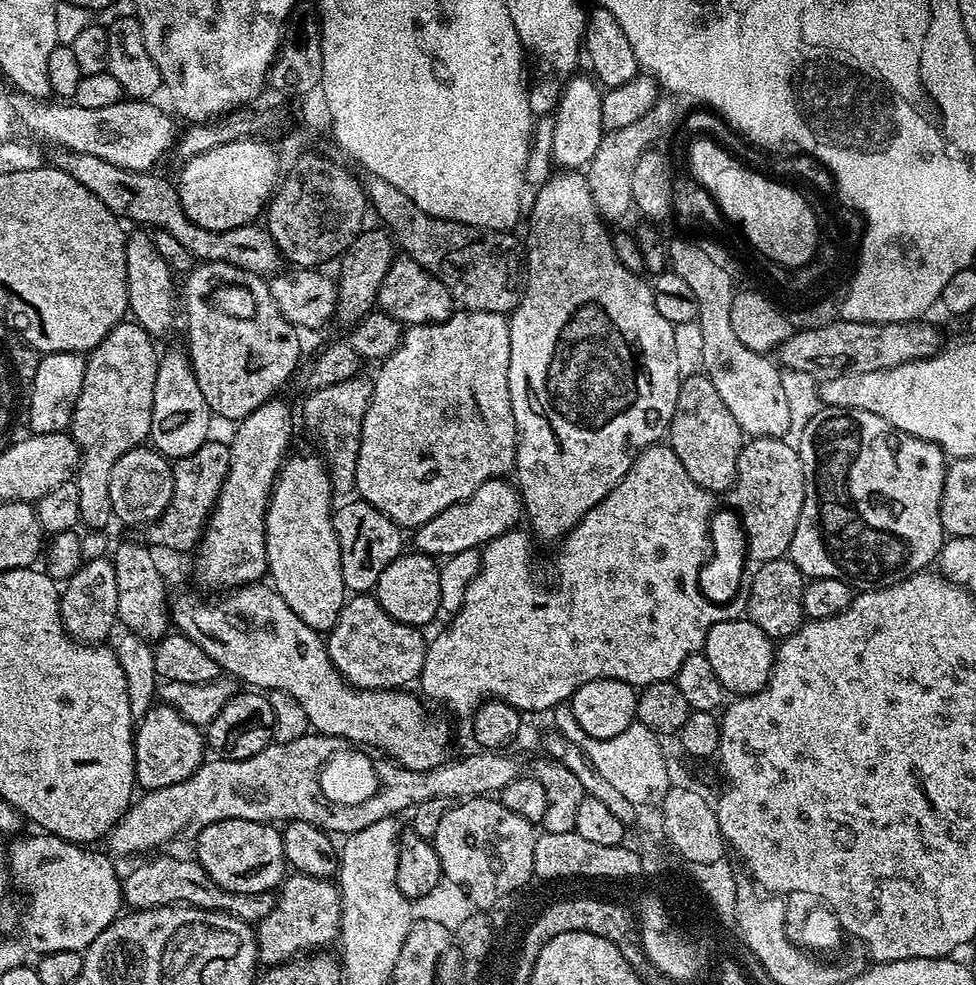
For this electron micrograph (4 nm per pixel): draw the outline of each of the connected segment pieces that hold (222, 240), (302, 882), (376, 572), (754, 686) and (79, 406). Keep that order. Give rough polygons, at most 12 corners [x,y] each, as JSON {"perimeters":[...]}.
{"perimeters":[[[64,150],[59,168],[115,216],[174,234],[197,261],[271,277],[280,247],[253,222],[195,224],[151,171]],[[289,875],[259,921],[259,963],[323,949],[339,930],[339,887]],[[352,498],[335,509],[344,586],[368,594],[405,551],[386,513]],[[747,618],[708,631],[702,655],[725,693],[768,684],[774,641]],[[135,322],[87,353],[70,435],[80,524],[113,523],[110,476],[152,431],[158,351]]]}

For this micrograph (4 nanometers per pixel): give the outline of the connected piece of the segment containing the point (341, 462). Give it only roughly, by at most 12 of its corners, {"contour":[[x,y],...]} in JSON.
{"contour":[[372,380],[309,391],[304,424],[332,491],[356,487]]}

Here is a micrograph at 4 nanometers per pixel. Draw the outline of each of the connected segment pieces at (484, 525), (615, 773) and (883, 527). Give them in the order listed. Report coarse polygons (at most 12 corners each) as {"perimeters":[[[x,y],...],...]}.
{"perimeters":[[[487,480],[470,499],[415,531],[433,558],[483,547],[513,531],[519,491]],[[557,705],[555,729],[637,808],[672,787],[659,737],[634,722],[612,739]],[[854,468],[868,534],[908,540],[913,569],[946,533],[946,468]]]}

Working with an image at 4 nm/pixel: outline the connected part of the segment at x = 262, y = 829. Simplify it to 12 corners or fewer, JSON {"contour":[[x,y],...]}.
{"contour":[[214,822],[195,859],[227,892],[272,892],[285,879],[281,829]]}

